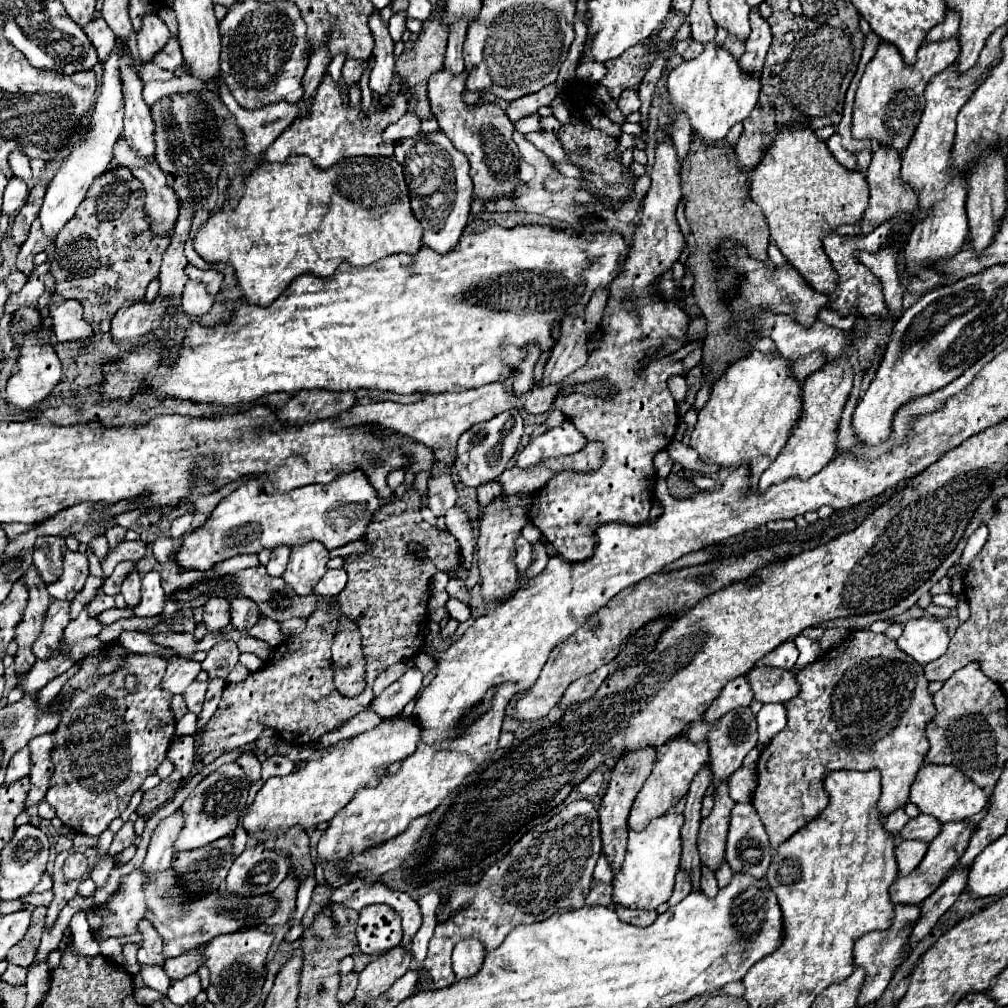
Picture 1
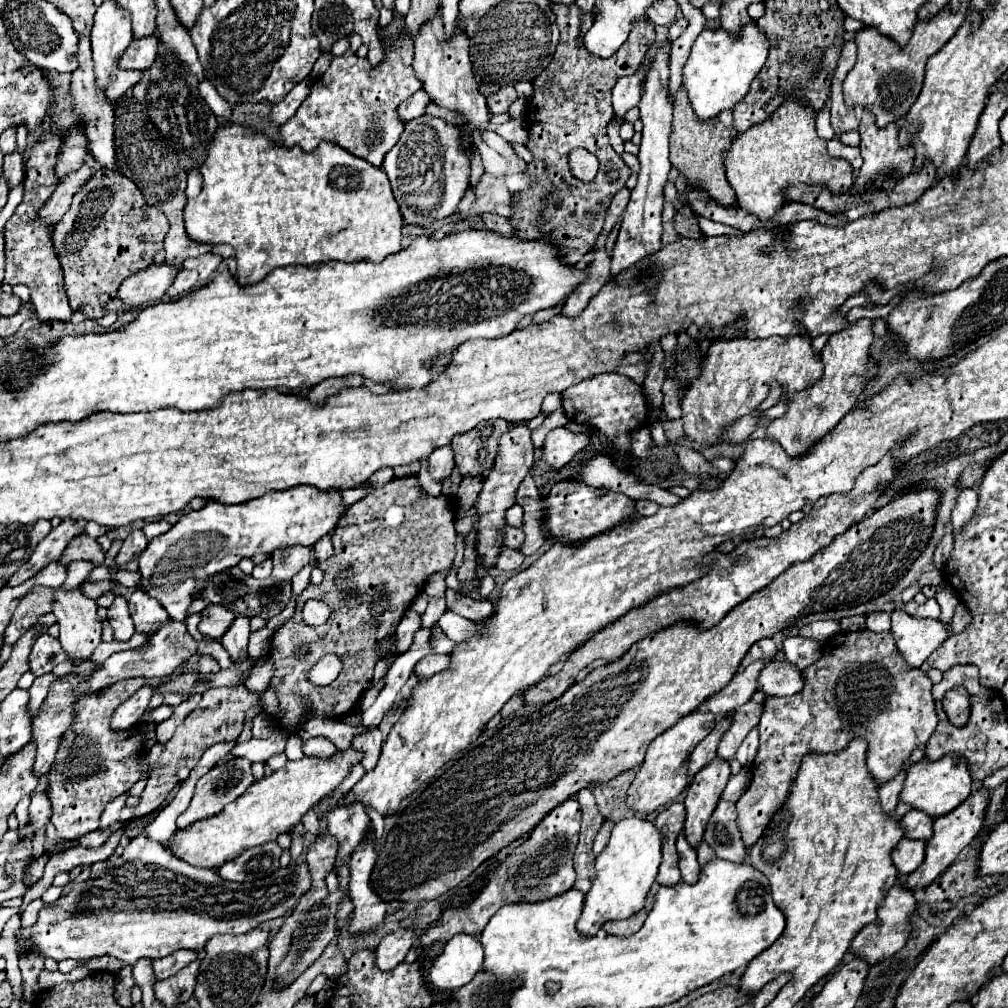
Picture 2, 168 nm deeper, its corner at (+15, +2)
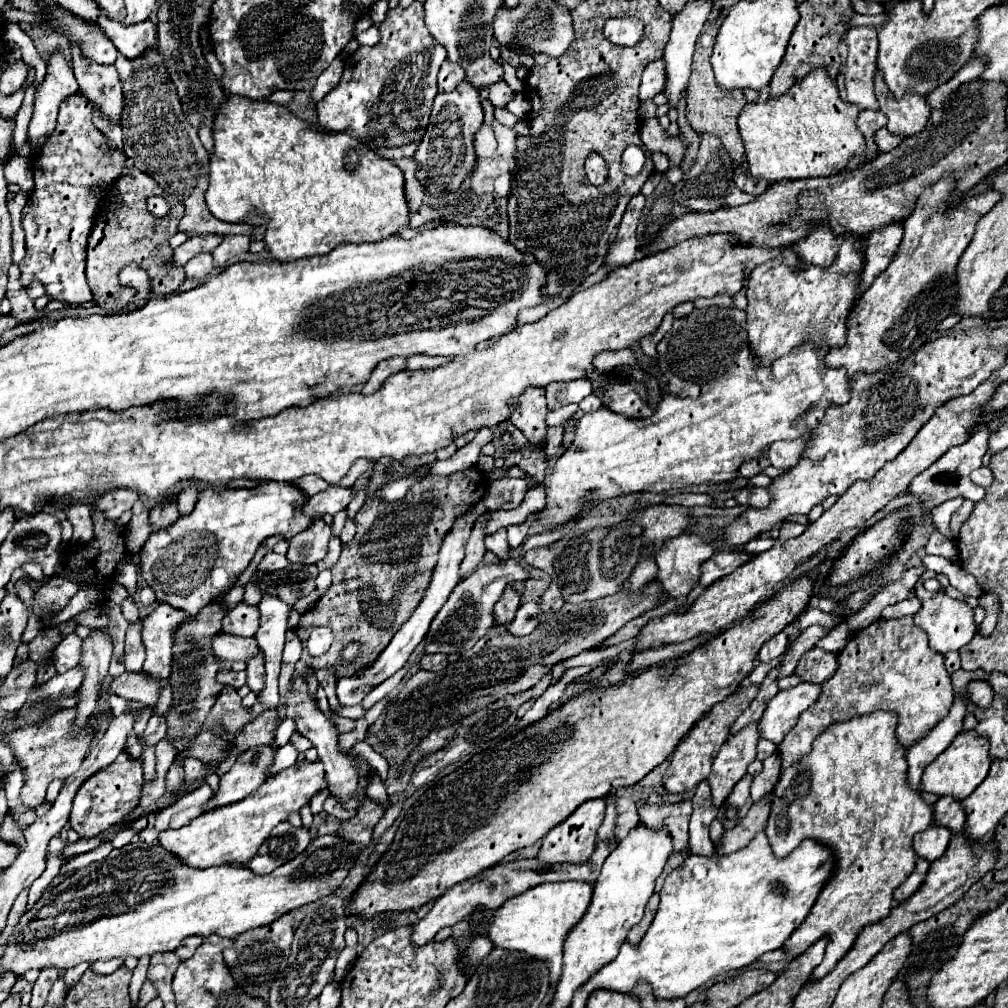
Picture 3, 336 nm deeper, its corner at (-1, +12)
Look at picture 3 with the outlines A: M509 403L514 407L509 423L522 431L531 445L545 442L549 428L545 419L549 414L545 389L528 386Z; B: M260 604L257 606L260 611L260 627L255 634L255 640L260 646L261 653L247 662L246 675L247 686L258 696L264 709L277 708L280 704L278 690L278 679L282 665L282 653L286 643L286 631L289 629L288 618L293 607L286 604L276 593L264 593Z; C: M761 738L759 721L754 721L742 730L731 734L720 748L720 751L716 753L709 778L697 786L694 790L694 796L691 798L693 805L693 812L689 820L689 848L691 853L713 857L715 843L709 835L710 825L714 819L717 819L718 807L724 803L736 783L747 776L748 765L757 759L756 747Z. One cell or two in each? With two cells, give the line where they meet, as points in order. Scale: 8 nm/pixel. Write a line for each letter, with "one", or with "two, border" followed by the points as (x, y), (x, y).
A: one
B: two, border (262, 652), (265, 677), (264, 687), (258, 695)
C: two, border (707, 780), (712, 802), (717, 807)

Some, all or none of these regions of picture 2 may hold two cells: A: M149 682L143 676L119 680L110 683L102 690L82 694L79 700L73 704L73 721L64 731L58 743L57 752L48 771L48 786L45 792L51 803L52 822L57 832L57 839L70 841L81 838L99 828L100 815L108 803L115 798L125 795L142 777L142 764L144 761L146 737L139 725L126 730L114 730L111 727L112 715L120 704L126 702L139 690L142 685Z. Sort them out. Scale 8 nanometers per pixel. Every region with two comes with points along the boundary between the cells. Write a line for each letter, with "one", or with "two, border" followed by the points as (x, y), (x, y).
A: one

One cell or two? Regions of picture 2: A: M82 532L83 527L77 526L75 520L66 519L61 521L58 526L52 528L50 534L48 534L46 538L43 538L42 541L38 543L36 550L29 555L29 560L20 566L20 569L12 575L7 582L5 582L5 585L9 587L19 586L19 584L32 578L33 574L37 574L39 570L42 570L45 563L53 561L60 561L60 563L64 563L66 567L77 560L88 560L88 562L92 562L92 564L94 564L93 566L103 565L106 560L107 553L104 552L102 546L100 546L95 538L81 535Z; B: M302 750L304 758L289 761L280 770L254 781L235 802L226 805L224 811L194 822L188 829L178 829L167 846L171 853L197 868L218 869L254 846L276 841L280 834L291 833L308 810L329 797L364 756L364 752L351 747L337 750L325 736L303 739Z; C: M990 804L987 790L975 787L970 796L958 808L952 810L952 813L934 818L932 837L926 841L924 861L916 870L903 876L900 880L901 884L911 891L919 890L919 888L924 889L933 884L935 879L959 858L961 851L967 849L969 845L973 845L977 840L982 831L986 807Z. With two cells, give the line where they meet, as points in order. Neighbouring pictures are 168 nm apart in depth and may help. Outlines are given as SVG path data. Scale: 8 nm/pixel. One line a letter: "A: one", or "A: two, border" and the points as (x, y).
A: two, border (80, 535), (77, 535), (63, 550), (59, 560)
B: two, border (337, 750), (328, 757), (305, 755)
C: one

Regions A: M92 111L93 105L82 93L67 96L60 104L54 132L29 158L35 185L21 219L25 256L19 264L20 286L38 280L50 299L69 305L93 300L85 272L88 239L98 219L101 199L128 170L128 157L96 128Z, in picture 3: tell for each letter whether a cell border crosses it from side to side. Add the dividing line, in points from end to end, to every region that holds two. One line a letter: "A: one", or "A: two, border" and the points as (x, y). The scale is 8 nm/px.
A: one

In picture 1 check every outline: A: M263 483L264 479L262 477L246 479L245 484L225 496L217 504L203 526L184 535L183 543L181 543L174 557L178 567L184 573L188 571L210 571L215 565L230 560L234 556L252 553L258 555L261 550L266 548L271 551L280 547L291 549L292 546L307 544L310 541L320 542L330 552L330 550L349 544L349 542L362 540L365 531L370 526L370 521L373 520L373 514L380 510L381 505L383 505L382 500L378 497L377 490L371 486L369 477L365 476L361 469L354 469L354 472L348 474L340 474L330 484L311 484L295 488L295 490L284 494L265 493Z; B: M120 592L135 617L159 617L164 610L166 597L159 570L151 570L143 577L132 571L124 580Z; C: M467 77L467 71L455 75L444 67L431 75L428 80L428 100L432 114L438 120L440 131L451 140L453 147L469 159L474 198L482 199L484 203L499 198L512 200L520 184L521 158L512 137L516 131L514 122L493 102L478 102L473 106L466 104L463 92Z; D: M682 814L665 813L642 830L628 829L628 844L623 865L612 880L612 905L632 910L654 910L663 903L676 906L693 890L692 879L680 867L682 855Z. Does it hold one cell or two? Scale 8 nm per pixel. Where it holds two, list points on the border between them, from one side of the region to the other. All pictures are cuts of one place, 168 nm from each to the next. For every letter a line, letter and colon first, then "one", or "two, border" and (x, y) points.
A: one
B: two, border (142, 577), (138, 603), (129, 608)
C: one
D: two, border (680, 867), (675, 875), (668, 902)

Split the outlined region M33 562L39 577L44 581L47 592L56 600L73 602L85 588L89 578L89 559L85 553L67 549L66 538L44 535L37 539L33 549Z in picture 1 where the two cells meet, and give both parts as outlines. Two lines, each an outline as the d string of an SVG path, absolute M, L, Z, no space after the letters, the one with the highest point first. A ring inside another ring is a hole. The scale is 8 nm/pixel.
M44 535L37 539L33 549L33 562L44 585L59 580L63 573L63 560L68 552L66 538Z
M68 550L64 555L63 573L59 580L46 585L47 592L56 600L73 602L85 588L89 575L88 555Z

